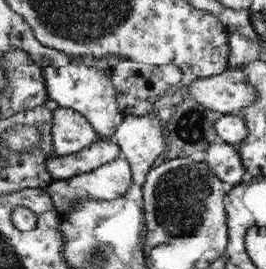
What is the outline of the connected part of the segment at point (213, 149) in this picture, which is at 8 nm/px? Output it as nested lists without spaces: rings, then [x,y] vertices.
[[[217,140],[205,151],[205,161],[228,188],[238,186],[248,179],[247,170],[244,168],[237,146]]]

